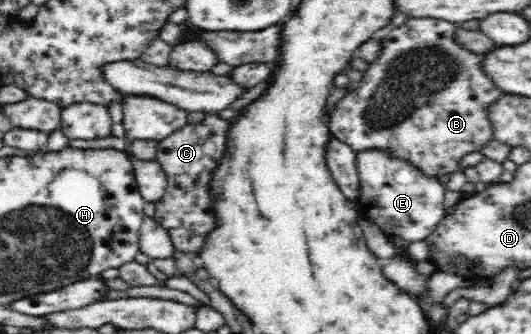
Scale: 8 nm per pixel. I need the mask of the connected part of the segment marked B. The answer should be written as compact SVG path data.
M410 17L401 26L387 26L377 31L373 37L381 41L381 51L378 58L369 65L369 68L364 71L364 78L356 86L355 90L348 92L345 96L339 100L332 109L331 124L329 124L332 136L339 139L349 145L356 153L369 150L379 149L379 151L385 151L389 155L399 159L401 161L409 161L411 165L419 169L423 175L427 177L435 177L436 180L444 181L451 174L457 172L461 168L461 160L466 154L471 154L480 150L489 141L494 138L493 123L489 119L489 108L491 105L501 96L505 94L505 91L501 91L493 80L489 79L485 75L485 67L481 66L481 56L479 54L473 54L473 52L467 52L465 48L461 48L455 40L455 34L457 32L457 26L447 22L447 20L434 19L434 18L413 18Z

